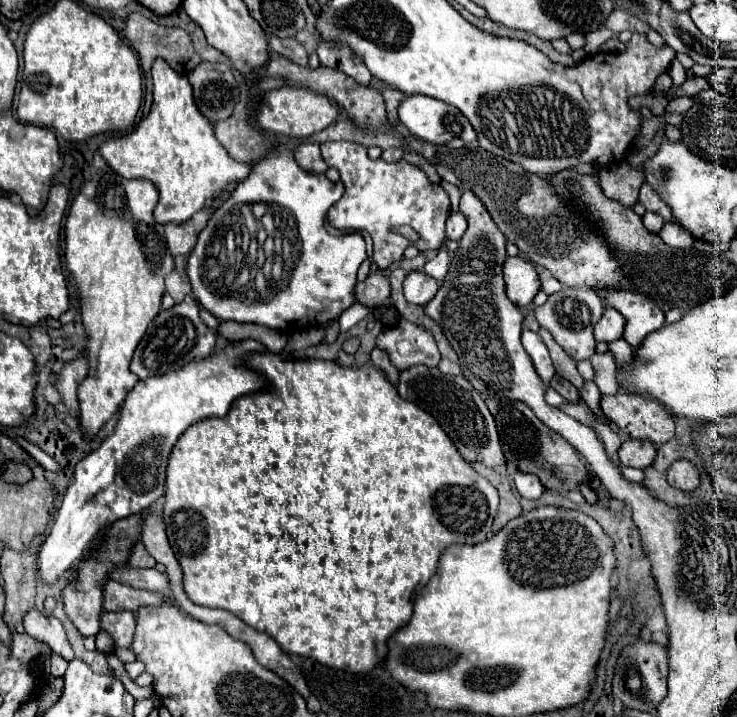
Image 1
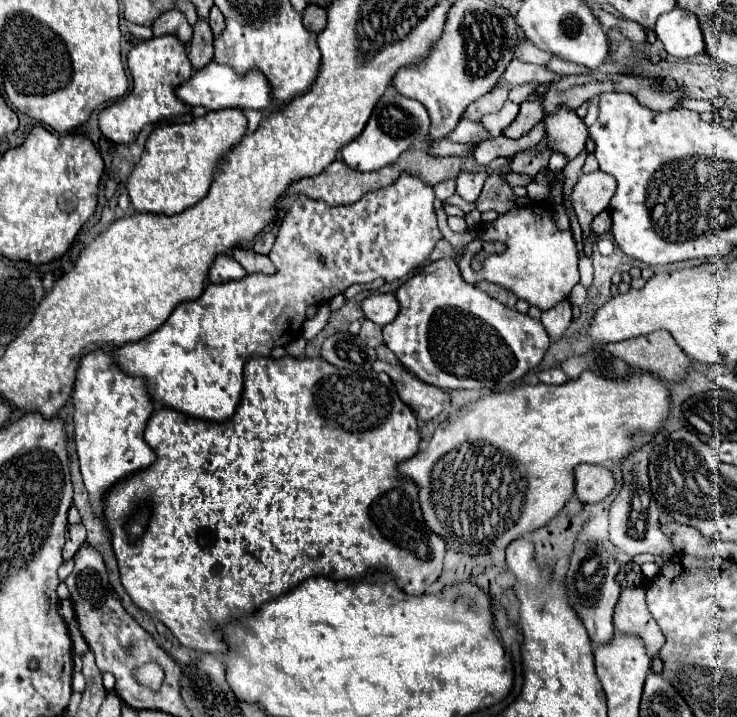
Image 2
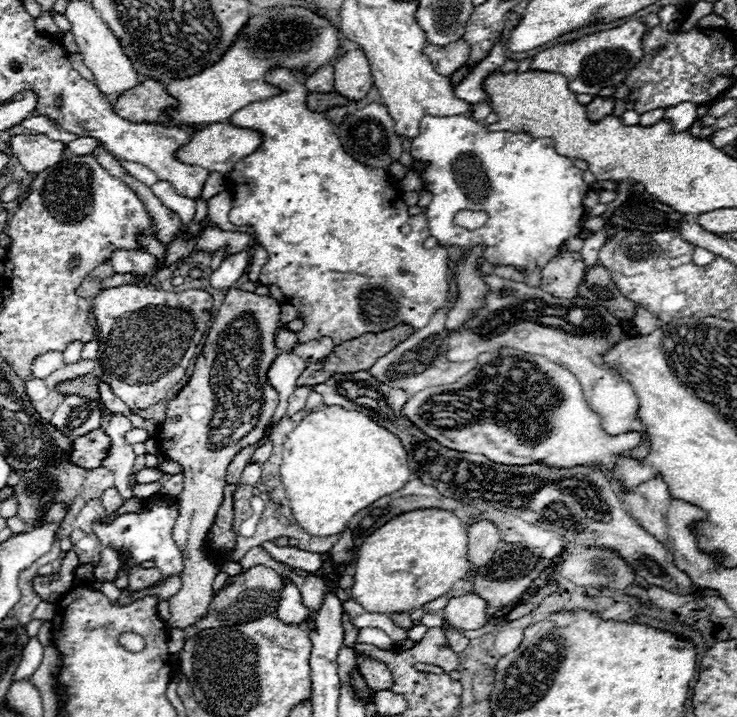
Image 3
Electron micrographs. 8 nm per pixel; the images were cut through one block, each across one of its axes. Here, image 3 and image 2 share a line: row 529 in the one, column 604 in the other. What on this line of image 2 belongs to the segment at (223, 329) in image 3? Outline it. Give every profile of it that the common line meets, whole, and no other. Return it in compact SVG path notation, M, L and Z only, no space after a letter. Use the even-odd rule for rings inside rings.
M592 172L592 174L582 174L576 188L574 188L574 194L572 194L572 204L574 204L574 210L576 210L576 216L578 216L578 224L582 228L582 236L584 232L590 236L590 230L592 230L592 220L604 212L612 200L616 192L616 180L612 176L608 176L606 172Z

